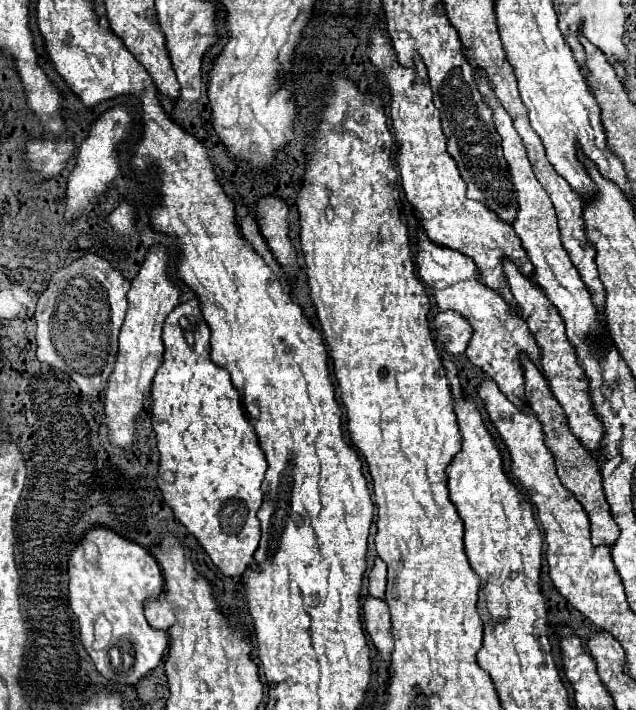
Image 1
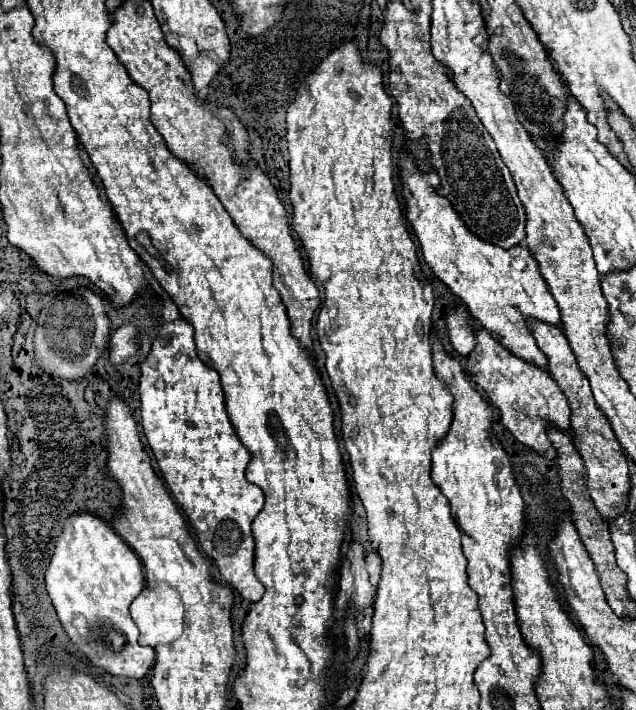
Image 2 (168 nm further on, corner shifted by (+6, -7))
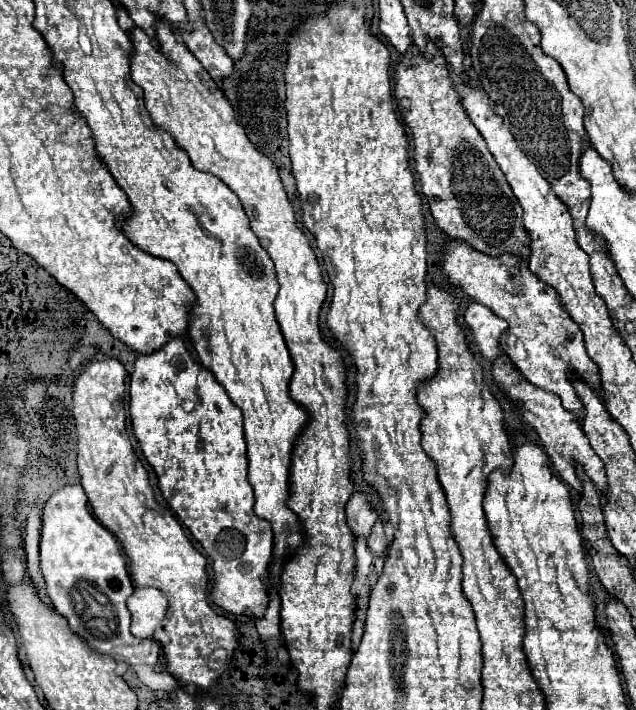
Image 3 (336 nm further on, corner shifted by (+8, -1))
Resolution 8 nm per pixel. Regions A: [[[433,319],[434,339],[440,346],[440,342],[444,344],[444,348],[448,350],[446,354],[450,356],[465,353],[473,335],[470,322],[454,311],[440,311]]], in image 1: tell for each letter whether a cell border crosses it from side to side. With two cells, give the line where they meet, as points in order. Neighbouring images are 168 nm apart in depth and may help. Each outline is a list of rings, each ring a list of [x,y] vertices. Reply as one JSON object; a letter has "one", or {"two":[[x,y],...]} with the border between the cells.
{"A":"one"}

